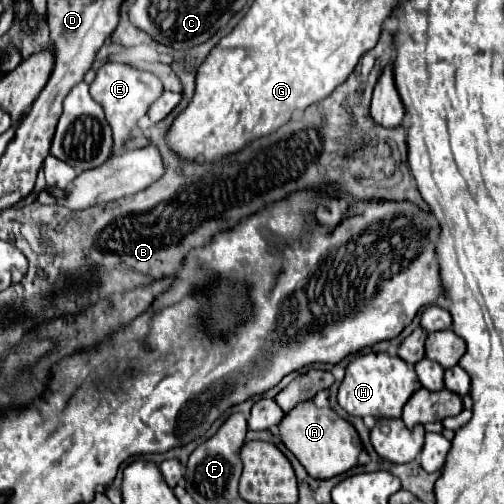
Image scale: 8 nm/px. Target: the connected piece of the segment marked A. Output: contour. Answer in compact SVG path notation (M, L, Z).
M311 400L301 402L285 414L279 430L283 444L295 454L295 458L313 478L331 478L347 472L357 464L357 456L361 452L361 438L357 430L331 408L317 408Z

